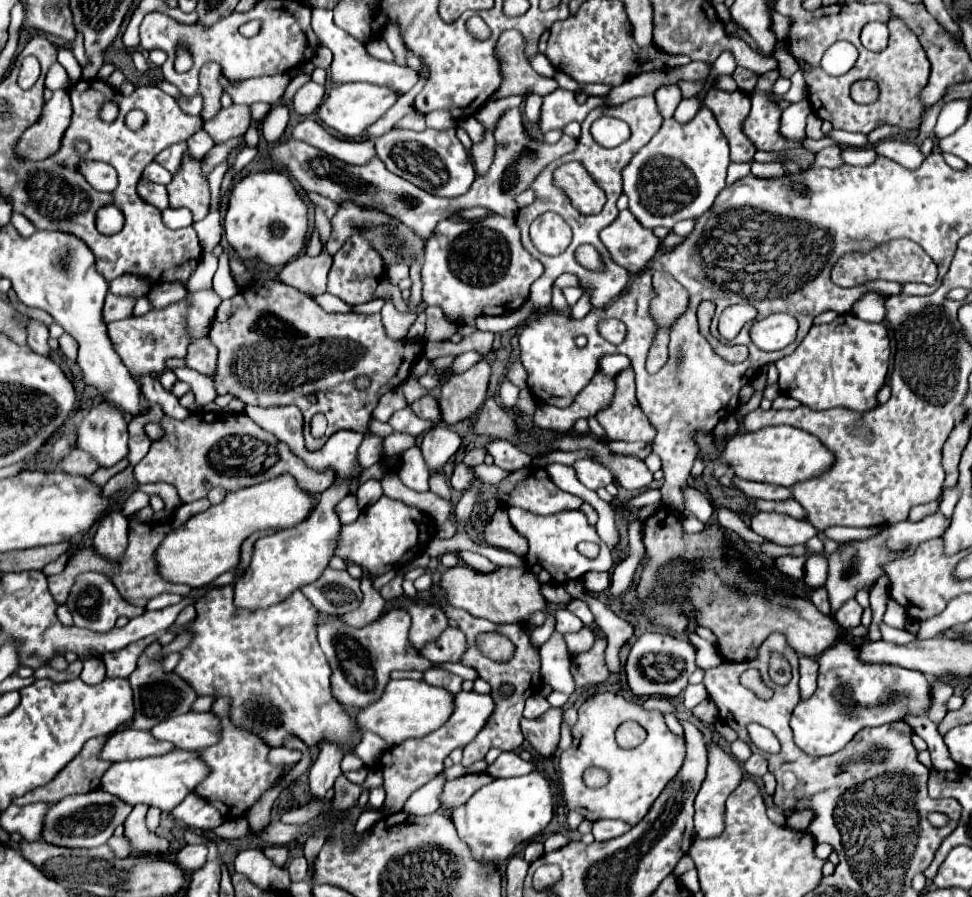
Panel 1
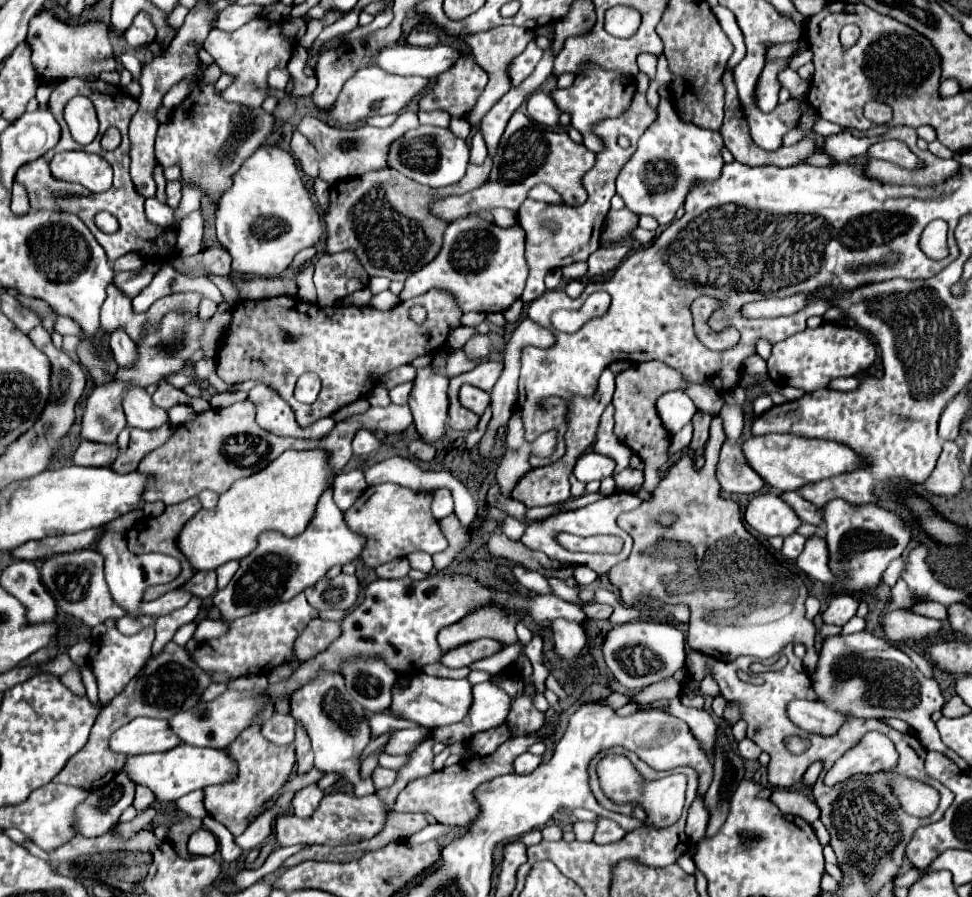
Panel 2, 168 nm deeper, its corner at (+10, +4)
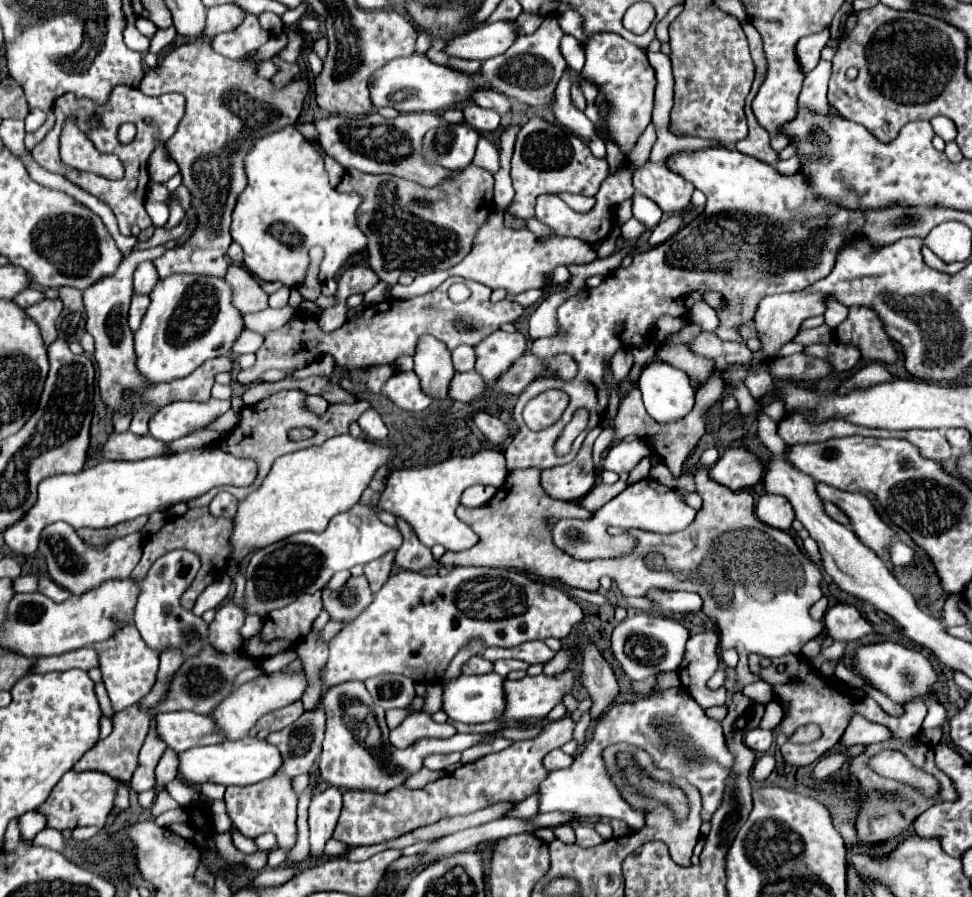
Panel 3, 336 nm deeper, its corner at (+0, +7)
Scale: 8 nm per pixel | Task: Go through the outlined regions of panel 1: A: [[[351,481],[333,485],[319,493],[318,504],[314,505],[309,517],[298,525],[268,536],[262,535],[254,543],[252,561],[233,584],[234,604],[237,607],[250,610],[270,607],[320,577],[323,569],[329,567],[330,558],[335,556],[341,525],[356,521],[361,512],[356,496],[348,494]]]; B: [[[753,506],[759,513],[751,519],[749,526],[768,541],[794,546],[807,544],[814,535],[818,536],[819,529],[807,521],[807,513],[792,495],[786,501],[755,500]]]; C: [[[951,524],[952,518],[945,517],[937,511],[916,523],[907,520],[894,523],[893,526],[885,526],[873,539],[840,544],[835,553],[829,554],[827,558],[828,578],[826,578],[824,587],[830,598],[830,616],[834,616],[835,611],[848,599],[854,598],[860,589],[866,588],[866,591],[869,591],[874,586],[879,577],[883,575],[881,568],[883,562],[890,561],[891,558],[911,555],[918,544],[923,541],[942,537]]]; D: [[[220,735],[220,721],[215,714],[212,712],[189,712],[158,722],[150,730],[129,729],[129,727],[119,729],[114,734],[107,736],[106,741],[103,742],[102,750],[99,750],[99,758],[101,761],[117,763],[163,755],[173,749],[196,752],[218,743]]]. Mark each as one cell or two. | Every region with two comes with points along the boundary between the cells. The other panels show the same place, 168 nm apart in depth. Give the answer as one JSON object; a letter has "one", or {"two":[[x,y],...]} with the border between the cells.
{"A":{"two":[[347,493],[334,508],[335,515],[341,524]]},"B":{"two":[[759,512],[780,512],[795,518],[805,519]]},"C":"one","D":{"two":[[149,730],[152,736],[167,741],[174,748]]}}

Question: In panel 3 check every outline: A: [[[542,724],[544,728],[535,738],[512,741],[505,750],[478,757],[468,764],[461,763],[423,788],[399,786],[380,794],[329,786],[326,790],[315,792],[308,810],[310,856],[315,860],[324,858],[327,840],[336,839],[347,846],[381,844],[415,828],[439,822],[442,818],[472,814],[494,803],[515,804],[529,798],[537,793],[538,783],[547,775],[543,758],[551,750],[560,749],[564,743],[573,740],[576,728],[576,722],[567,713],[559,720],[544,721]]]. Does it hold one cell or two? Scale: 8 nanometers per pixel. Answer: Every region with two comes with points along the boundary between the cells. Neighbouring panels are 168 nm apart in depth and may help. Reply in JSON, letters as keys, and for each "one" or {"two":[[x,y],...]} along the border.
{"A":{"two":[[343,790],[340,813],[331,838]]}}

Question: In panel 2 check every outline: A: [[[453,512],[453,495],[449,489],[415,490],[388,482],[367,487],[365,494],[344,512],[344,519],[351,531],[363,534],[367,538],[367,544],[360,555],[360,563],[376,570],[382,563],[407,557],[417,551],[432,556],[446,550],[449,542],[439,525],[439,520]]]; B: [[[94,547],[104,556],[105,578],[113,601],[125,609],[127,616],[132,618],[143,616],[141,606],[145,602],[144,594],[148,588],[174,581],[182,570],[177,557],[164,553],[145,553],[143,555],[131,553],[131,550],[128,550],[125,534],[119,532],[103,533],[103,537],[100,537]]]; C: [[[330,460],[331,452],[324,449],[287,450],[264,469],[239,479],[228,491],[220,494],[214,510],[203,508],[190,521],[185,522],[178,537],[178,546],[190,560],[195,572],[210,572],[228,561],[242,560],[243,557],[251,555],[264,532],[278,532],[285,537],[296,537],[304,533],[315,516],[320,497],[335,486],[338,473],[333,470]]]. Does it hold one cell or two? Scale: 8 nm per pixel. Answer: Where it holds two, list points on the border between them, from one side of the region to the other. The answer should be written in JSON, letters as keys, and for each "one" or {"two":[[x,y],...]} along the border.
{"A":{"two":[[435,488],[432,494],[430,509],[438,520]]},"B":"one","C":"one"}

